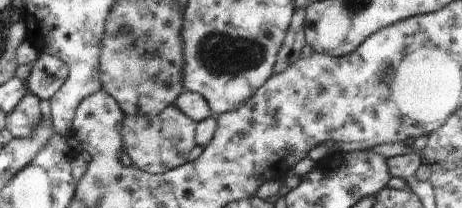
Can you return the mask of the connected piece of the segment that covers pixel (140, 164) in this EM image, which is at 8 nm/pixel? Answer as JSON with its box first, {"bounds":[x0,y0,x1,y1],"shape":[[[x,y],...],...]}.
{"bounds":[121,104,196,174],"shape":[[[174,104],[165,107],[157,115],[125,115],[121,129],[121,151],[125,151],[133,161],[133,166],[145,173],[163,174],[188,162],[190,151],[196,146],[195,143],[196,122],[184,115]]]}

